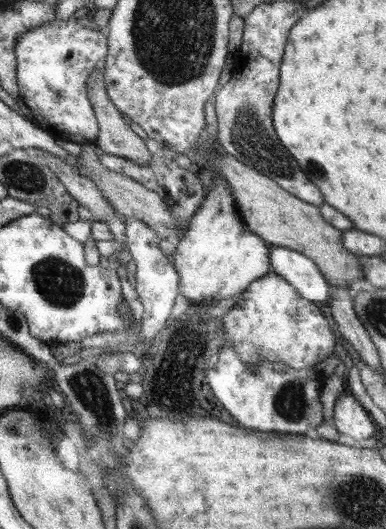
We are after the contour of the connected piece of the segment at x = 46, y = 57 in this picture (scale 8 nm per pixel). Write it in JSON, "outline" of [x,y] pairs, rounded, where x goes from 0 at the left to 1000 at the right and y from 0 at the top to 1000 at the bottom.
{"outline":[[[145,36],[130,45],[73,57],[41,79],[41,147],[49,163],[49,185],[78,202],[85,223],[104,242],[122,246],[148,265],[174,265],[207,274],[246,270],[256,257],[256,229],[244,198],[225,176],[225,157],[238,140],[277,125],[285,78],[272,59],[228,53],[197,36]]]}

